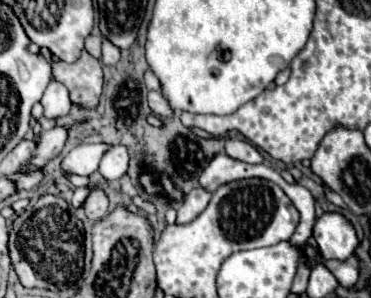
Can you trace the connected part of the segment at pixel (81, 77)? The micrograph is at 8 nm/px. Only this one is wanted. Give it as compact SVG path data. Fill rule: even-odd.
M44 51L52 65L52 77L70 91L70 101L80 109L96 109L102 93L102 63L82 51L76 63L52 61L50 51Z

